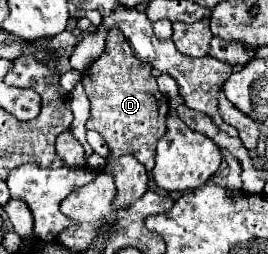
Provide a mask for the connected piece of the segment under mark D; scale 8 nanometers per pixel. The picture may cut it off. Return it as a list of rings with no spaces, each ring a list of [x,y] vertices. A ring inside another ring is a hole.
[[[111,29],[103,55],[83,73],[81,81],[91,101],[91,117],[87,121],[87,129],[101,133],[109,147],[107,159],[133,155],[139,163],[145,165],[147,171],[153,169],[155,143],[167,131],[165,119],[169,113],[169,99],[159,93],[151,71],[151,65],[135,59],[125,37],[117,29]]]

